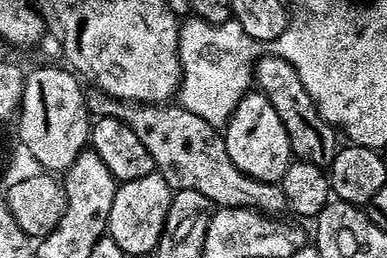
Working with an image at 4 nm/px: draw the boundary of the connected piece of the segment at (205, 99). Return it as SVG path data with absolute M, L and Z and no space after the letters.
M202 17L186 19L179 30L178 56L182 76L177 98L180 107L221 128L231 119L237 102L253 82L256 61L266 53L266 45L245 33L241 24L228 18L214 24Z

